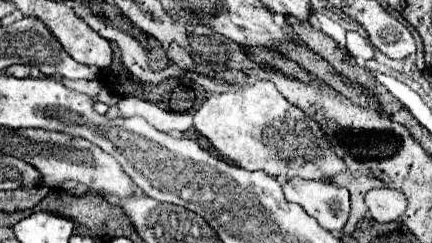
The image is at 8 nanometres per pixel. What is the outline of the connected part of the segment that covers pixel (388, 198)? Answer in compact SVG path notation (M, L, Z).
M375 188L367 192L365 204L377 222L391 222L407 210L407 196L395 188Z

